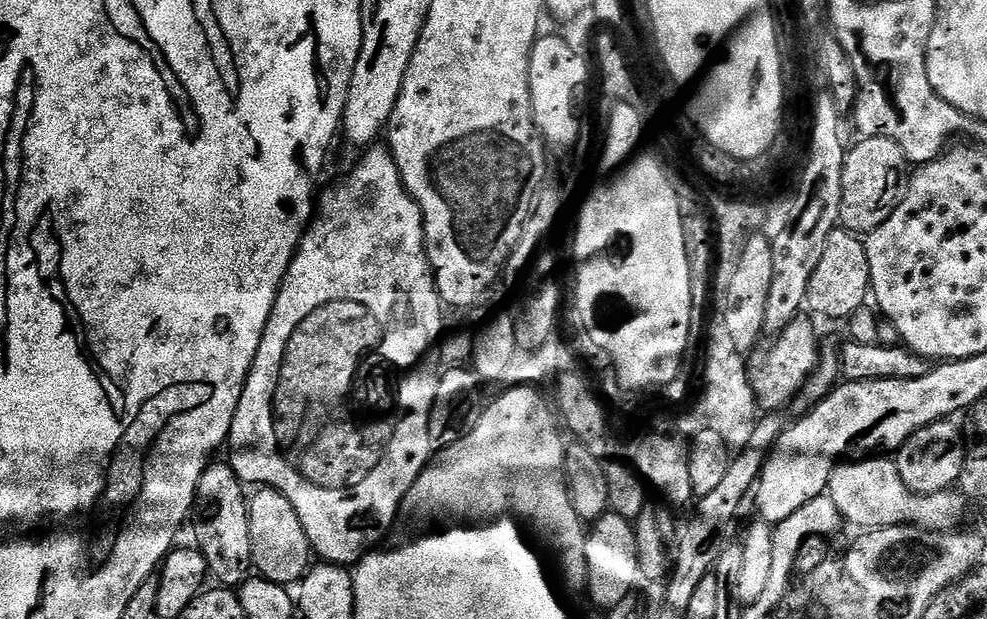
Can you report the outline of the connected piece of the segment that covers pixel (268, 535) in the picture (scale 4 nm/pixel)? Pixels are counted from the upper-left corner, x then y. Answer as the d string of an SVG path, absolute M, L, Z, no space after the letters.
M257 487L248 500L248 517L250 518L250 542L252 543L252 562L255 571L265 580L281 586L292 586L304 579L310 567L314 553L312 543L306 538L306 530L302 530L302 522L298 522L298 514L294 514L294 506L278 490Z

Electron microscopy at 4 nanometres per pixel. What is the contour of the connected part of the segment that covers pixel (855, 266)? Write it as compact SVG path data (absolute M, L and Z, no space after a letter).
M837 226L830 234L822 260L810 278L807 307L812 307L820 316L844 322L869 303L871 291L870 258L866 254L864 240L856 233Z

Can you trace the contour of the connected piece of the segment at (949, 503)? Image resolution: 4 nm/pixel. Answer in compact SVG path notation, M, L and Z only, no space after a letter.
M864 458L859 462L848 462L837 467L832 473L832 481L828 483L827 495L832 497L834 506L838 506L841 517L847 523L849 520L850 523L864 528L860 530L893 528L899 524L910 524L918 528L929 528L931 532L951 532L961 527L960 519L964 516L964 504L966 505L965 497L956 490L917 496L908 489L906 482L902 482L902 474L898 474L895 463L888 458Z

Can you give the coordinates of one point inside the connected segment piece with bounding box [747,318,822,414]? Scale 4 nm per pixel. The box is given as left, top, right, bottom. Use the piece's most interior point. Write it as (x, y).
(776, 378)

